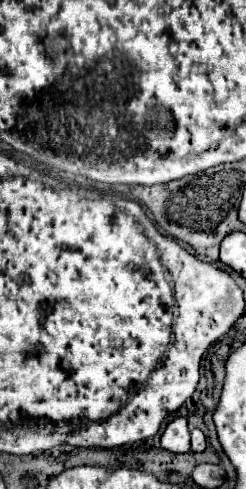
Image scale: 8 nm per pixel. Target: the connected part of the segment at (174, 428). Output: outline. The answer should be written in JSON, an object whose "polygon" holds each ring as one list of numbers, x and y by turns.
{"polygon":[[176,416,172,422,168,422,162,434,162,446,176,454,190,452,190,430,188,430,186,418]]}

